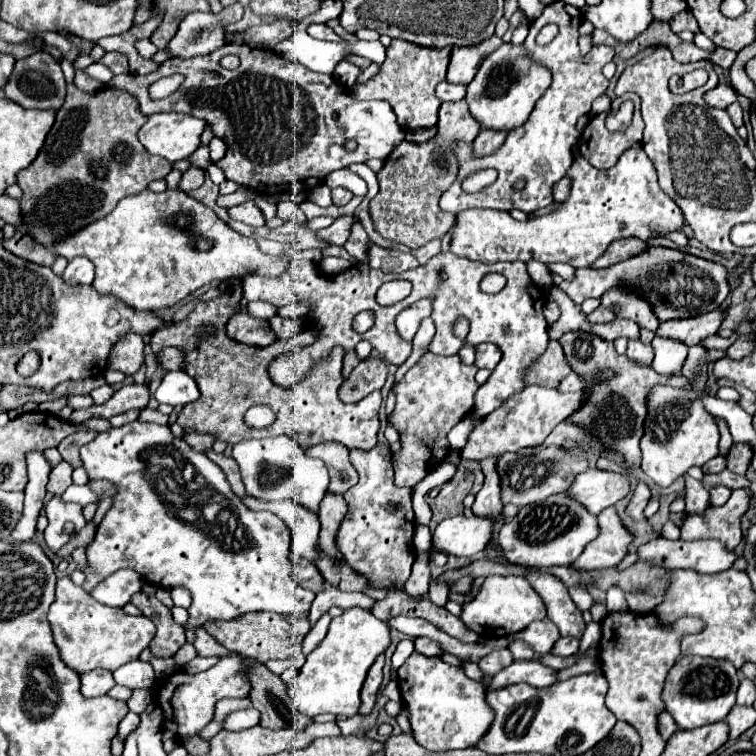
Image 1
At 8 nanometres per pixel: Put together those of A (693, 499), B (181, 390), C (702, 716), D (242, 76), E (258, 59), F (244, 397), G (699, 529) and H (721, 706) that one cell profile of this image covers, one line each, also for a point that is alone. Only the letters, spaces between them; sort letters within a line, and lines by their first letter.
A
B
C H
D E
F
G

